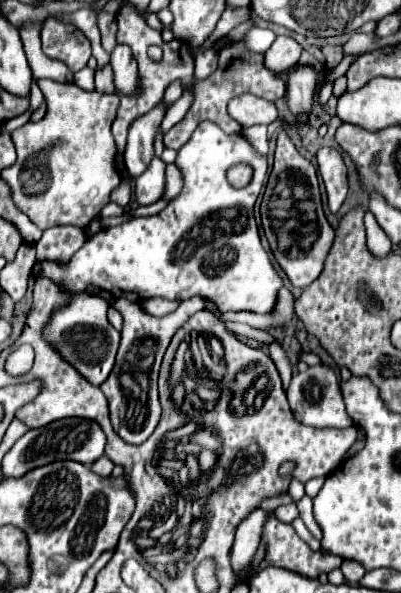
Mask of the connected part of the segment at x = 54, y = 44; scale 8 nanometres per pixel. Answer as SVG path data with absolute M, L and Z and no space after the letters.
M47 18L43 22L41 40L43 40L43 54L47 58L65 62L71 72L77 72L79 68L83 68L81 64L75 66L75 62L79 62L79 54L81 54L81 60L89 60L91 44L81 34L81 30L77 30L71 24L61 24L55 18Z

